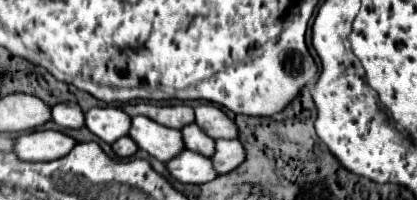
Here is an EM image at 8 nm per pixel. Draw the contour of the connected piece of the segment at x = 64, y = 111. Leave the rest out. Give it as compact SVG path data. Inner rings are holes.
M56 104L52 108L52 120L62 128L82 128L84 126L84 112L78 104Z

